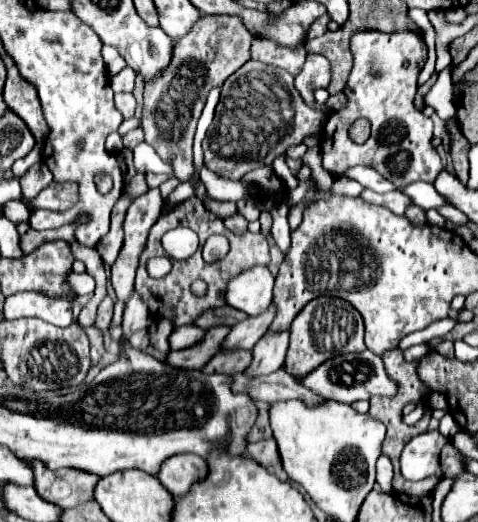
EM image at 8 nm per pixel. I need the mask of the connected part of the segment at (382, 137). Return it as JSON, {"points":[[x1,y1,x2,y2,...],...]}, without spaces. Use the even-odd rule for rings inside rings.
{"points":[[374,30,356,32,352,36,352,54,354,54,354,66,352,66,352,72,350,72,346,88,344,88,346,104,340,110,332,110,324,124,322,144,320,144,322,166,330,174,342,174,346,168,352,168,358,164,372,166,386,180,394,182,400,188,404,188,406,184,412,184,416,180,434,182,442,170,442,162,430,142,432,140,432,120,414,108,418,76,428,58,428,48,426,48,424,40,416,32,392,32,392,34,382,34,382,32,374,32],[356,118,368,118,372,124,372,134,364,144,354,144,348,136,348,128,352,126,352,122]]}

